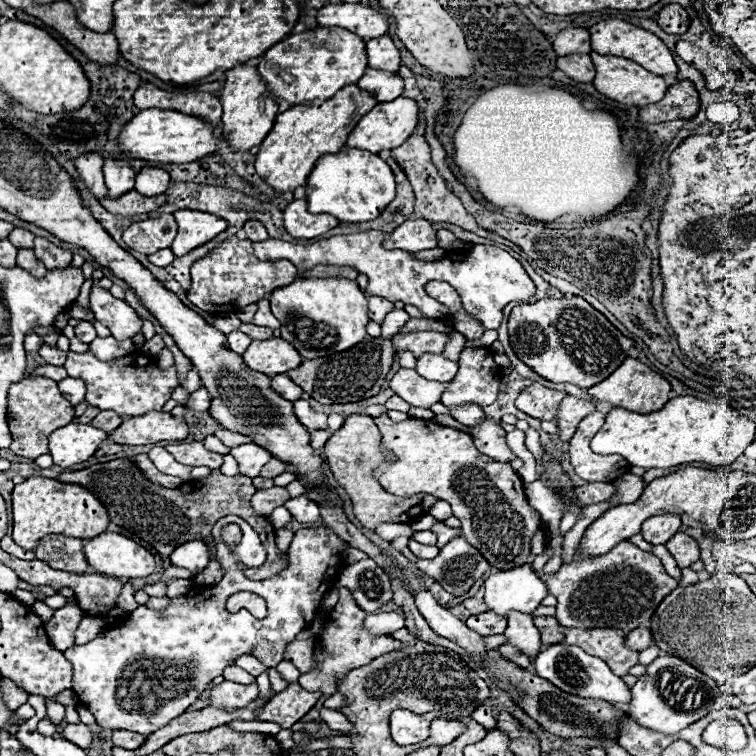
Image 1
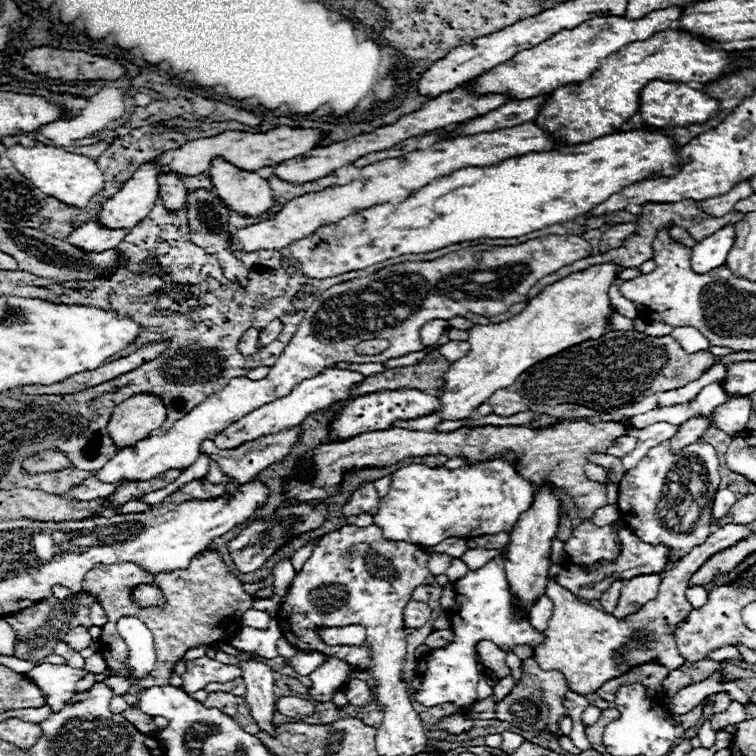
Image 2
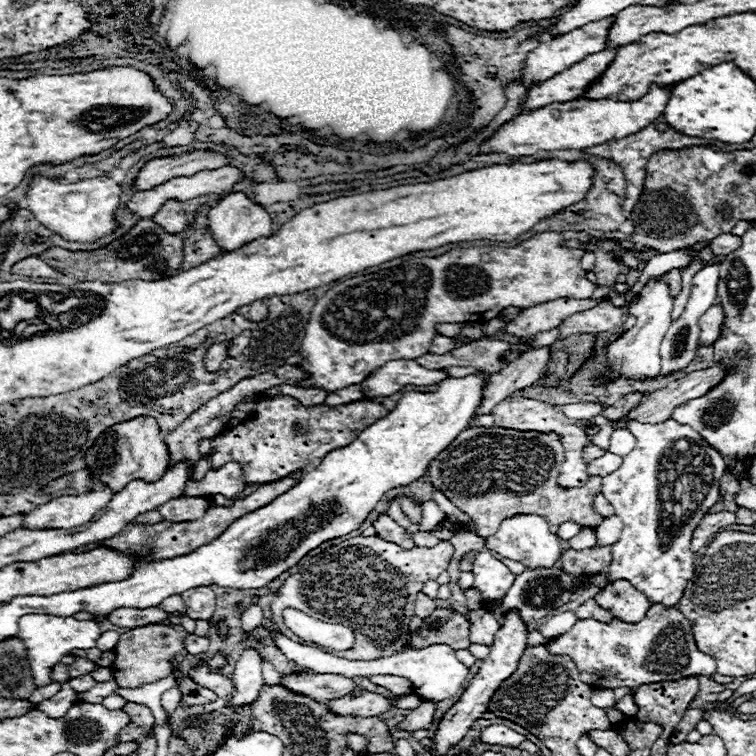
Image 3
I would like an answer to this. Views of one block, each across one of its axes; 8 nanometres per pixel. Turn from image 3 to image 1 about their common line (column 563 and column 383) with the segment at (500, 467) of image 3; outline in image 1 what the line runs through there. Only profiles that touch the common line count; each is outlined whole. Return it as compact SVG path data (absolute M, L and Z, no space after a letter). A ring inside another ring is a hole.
M352 414L344 420L342 428L336 430L330 440L324 446L324 456L326 462L334 474L334 478L338 480L338 484L346 490L346 494L350 496L352 504L354 504L354 514L356 518L362 522L362 526L376 530L376 526L380 526L382 522L396 522L396 524L412 524L416 522L420 516L424 516L424 496L410 496L410 498L402 498L402 496L394 496L388 494L380 482L374 478L374 470L388 462L388 452L382 448L382 438L380 432L374 424L372 416L366 414Z

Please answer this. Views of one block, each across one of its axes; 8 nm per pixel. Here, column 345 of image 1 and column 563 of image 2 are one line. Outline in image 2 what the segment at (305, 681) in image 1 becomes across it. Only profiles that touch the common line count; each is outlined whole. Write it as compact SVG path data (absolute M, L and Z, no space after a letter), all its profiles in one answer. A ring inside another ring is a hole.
M726 524L716 532L712 532L704 544L692 548L692 552L684 556L684 560L678 560L672 566L672 570L664 572L658 598L648 602L640 612L624 620L618 620L602 610L596 610L590 604L578 602L572 592L568 592L566 588L556 584L556 580L550 578L546 584L546 596L554 602L554 614L546 628L546 640L534 650L534 660L542 670L560 670L568 682L570 692L576 694L596 692L608 678L620 676L634 664L648 662L654 658L668 670L680 668L686 660L678 654L672 630L676 630L676 626L692 612L692 606L684 596L688 588L688 578L712 554L728 546L734 546L748 534L750 528L746 528L744 524Z

